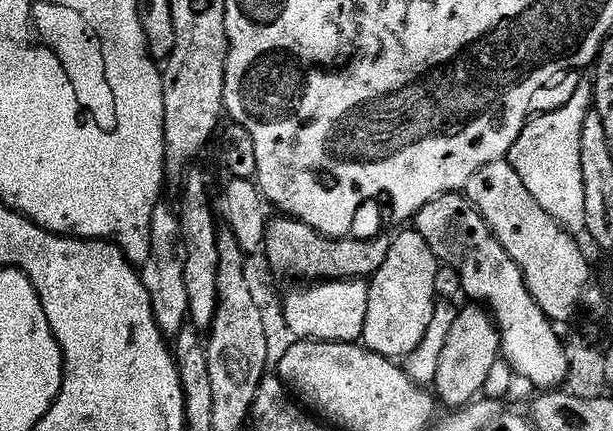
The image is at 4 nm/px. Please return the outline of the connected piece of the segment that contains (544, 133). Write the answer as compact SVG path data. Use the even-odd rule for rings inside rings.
M576 90L561 110L549 114L537 113L524 125L524 131L512 145L507 161L522 176L522 184L542 204L555 222L565 228L584 226L586 216L586 188L582 180L582 128L590 110L590 94ZM537 117L537 118L536 118Z

